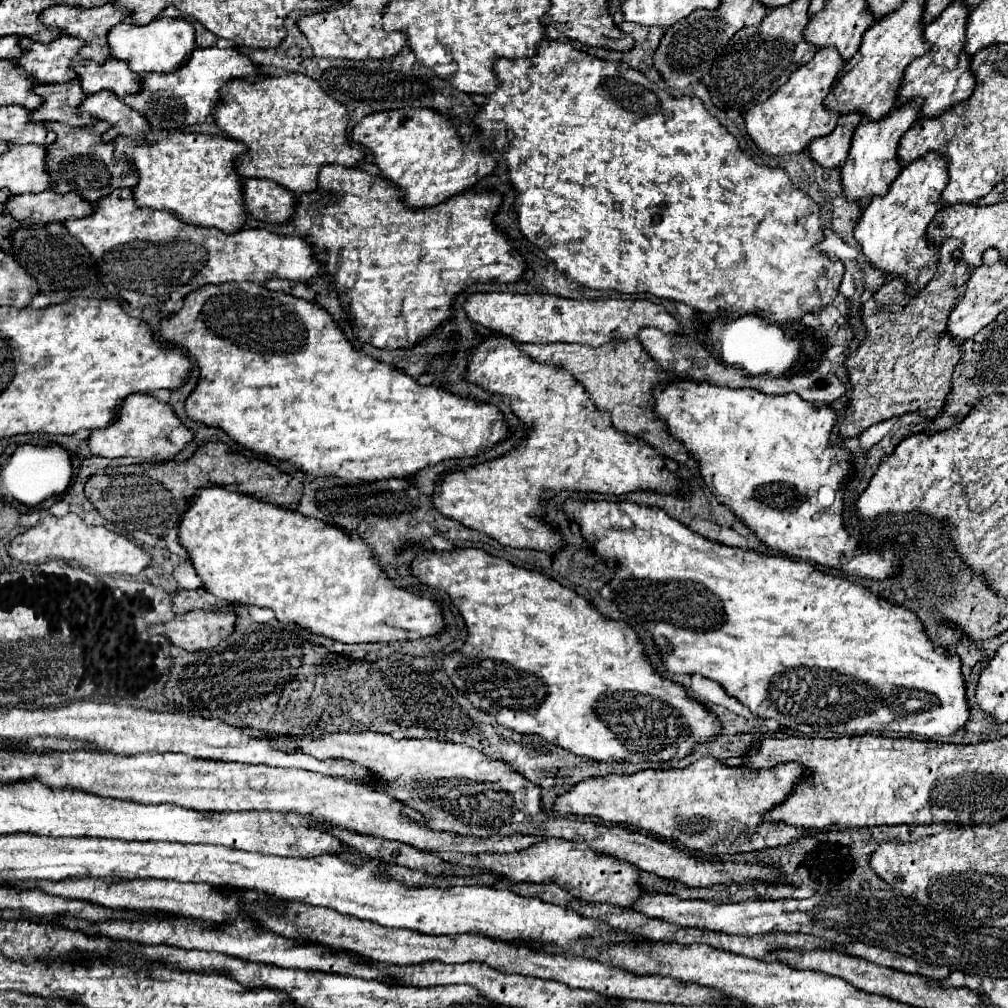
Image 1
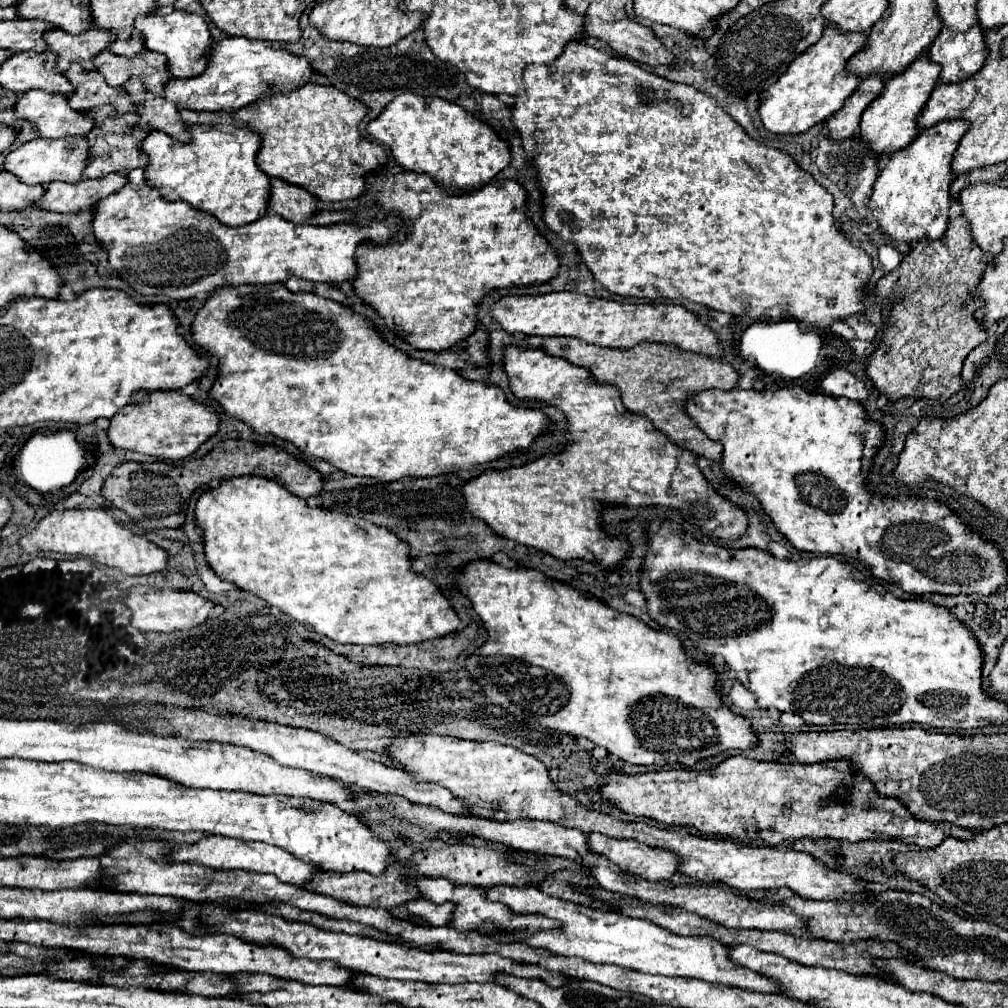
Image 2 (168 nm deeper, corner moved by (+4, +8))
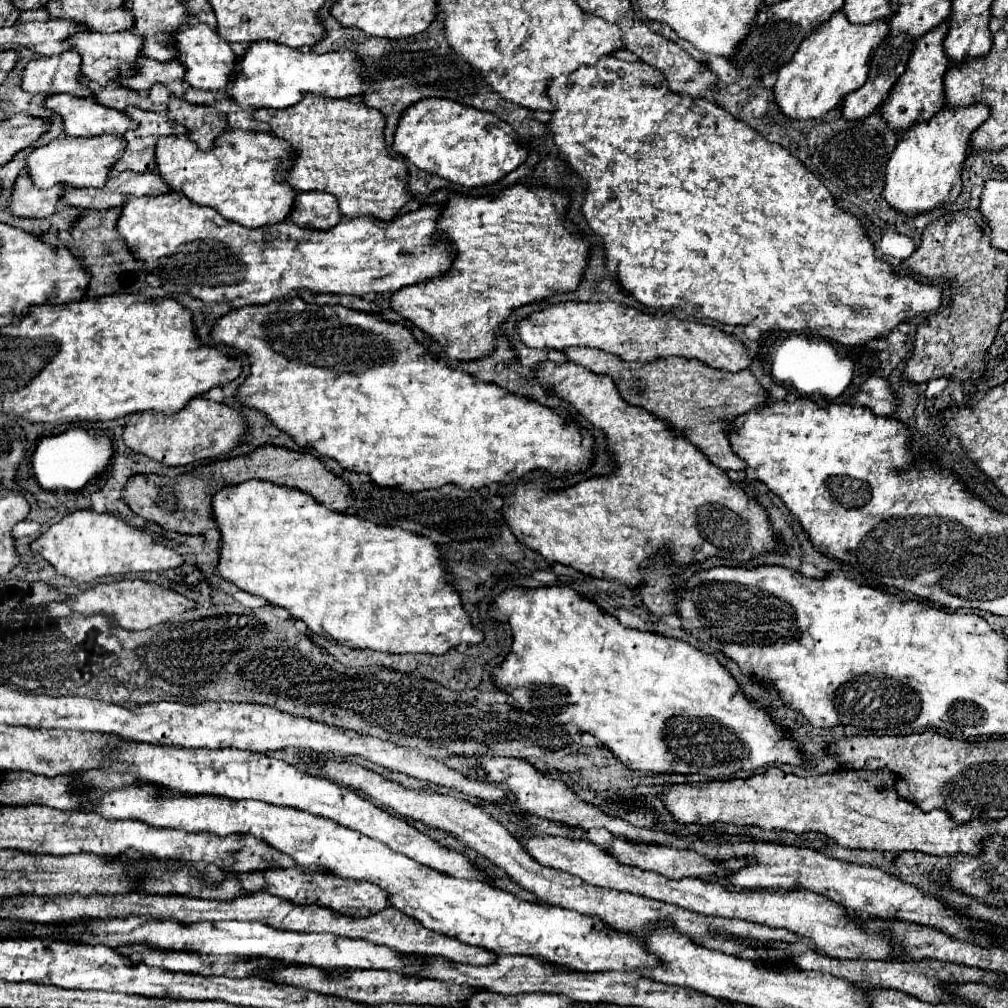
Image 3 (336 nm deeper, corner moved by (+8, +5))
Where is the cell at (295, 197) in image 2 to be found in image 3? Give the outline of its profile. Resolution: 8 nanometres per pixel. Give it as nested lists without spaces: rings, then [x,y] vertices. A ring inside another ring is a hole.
[[[296,193],[296,207],[290,215],[290,221],[304,229],[326,231],[338,225],[342,213],[338,209],[336,197],[328,193]]]

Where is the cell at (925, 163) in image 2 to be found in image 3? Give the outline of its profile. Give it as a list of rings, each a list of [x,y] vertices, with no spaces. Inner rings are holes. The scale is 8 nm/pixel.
[[[984,103],[956,109],[944,107],[930,121],[920,121],[906,129],[888,161],[882,197],[894,209],[912,217],[928,209],[952,205],[960,195],[970,135],[988,119],[988,115],[990,109]]]

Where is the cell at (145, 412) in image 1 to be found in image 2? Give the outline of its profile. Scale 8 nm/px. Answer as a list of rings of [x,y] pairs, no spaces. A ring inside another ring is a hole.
[[[136,392],[136,402],[124,406],[108,426],[108,440],[114,448],[126,448],[166,460],[182,460],[198,450],[218,430],[218,414],[180,392]]]

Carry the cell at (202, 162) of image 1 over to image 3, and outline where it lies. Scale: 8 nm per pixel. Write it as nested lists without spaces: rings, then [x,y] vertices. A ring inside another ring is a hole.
[[[240,129],[224,133],[212,151],[198,149],[196,143],[186,141],[186,135],[160,137],[156,147],[158,171],[172,191],[184,193],[190,201],[212,207],[228,221],[250,229],[276,225],[290,217],[296,191],[286,183],[286,177],[278,179],[278,169],[290,171],[294,155],[288,141],[272,133]]]

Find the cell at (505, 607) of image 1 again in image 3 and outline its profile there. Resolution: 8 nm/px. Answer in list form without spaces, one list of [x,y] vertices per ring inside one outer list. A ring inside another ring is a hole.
[[[540,587],[540,589],[506,589],[500,597],[496,597],[488,608],[488,613],[504,613],[508,623],[512,625],[512,633],[514,633],[514,643],[512,649],[508,653],[508,657],[504,659],[504,663],[494,671],[494,683],[498,689],[506,691],[508,695],[514,697],[516,705],[524,711],[530,711],[530,715],[546,719],[546,721],[554,721],[556,723],[572,723],[576,725],[580,731],[592,733],[594,737],[600,739],[600,743],[610,749],[628,769],[636,769],[636,771],[648,771],[648,773],[682,773],[682,775],[704,775],[710,779],[728,779],[734,777],[740,771],[756,771],[762,769],[770,763],[790,763],[790,765],[804,765],[804,753],[800,749],[798,743],[788,741],[786,731],[782,731],[782,727],[778,727],[772,717],[766,713],[764,707],[752,703],[740,689],[740,683],[732,677],[732,673],[728,669],[724,669],[714,655],[706,655],[700,649],[694,649],[692,645],[672,639],[672,637],[664,637],[658,633],[644,633],[638,629],[628,629],[624,625],[620,625],[620,621],[616,617],[608,613],[602,613],[592,601],[580,597],[574,589],[570,587]]]

